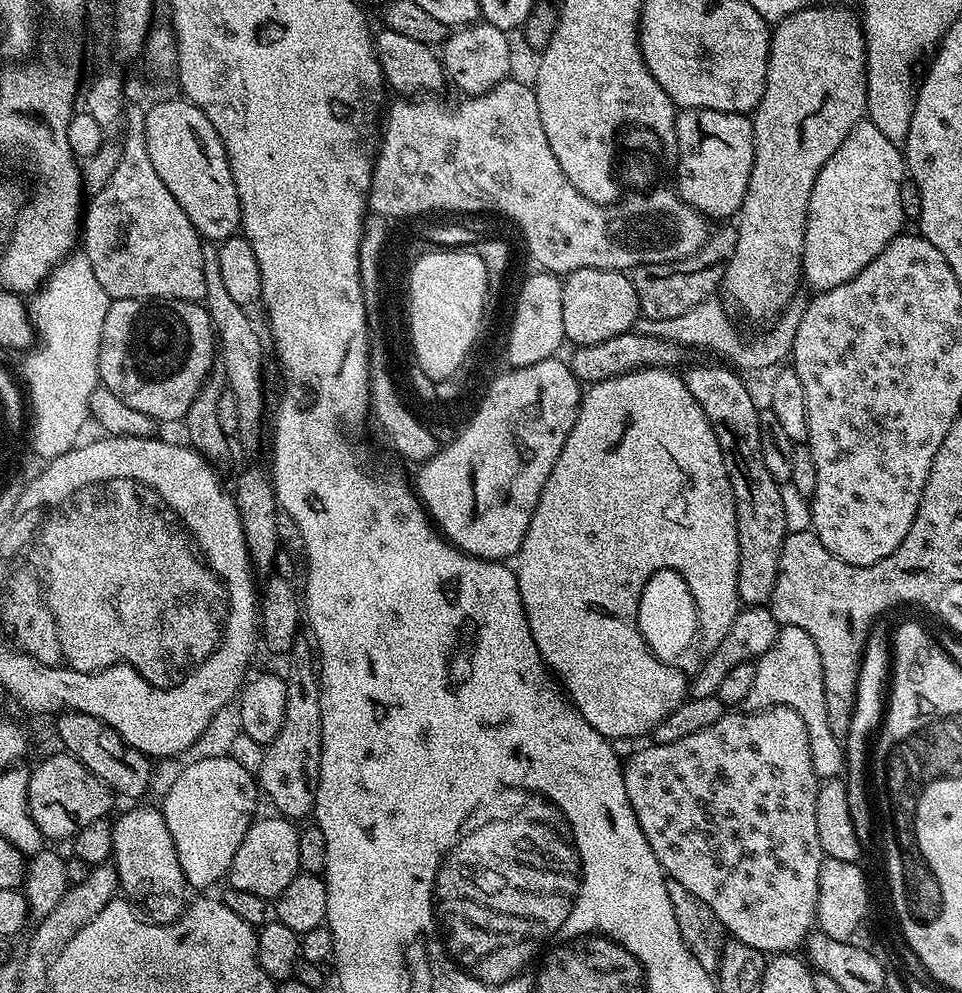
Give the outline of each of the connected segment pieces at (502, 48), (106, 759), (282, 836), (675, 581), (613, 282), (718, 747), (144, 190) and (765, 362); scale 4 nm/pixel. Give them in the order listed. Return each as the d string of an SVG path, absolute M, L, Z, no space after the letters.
M477 22L457 28L444 44L442 63L444 75L465 97L481 96L509 79L510 70L510 36L498 30L493 24Z
M63 711L56 719L54 732L60 738L65 751L81 761L84 766L107 784L117 795L140 797L152 782L152 762L144 752L130 747L108 724L92 715Z
M279 814L271 815L265 820L253 819L242 838L242 846L238 846L238 854L234 854L234 862L230 862L226 880L231 887L238 890L247 890L250 894L258 894L258 898L275 901L300 872L298 862L300 834L293 821Z
M663 568L656 571L647 580L647 584L639 598L639 612L636 615L636 624L639 626L639 632L647 642L648 648L657 658L665 662L676 661L675 659L689 646L690 642L695 641L699 631L696 603L694 603L693 596L690 594L689 584L677 571Z
M583 268L567 273L562 283L562 326L569 345L598 344L623 332L633 331L641 315L640 303L636 288L625 273Z
M777 704L759 710L732 710L721 720L714 722L706 730L698 730L698 734L690 734L690 738L681 738L679 742L669 744L649 743L648 748L636 750L623 765L626 782L626 798L630 798L630 806L638 818L638 826L642 826L642 834L646 834L646 842L650 842L650 850L654 850L654 858L666 869L666 876L677 879L690 890L695 897L706 902L720 923L721 929L733 941L740 941L746 946L763 954L792 954L796 947L809 939L816 924L816 907L818 906L818 874L825 860L822 842L818 842L818 822L814 815L816 790L818 781L814 774L814 762L810 758L810 746L806 726L802 718L794 710Z
M136 118L128 124L128 133L122 139L118 166L110 174L110 182L102 186L87 201L82 217L82 252L88 257L102 290L112 300L138 298L139 300L195 300L203 301L206 294L206 274L202 266L204 244L196 233L186 210L174 202L174 194L166 190L162 178L158 178L146 150L144 121Z
M709 298L694 306L694 310L686 310L686 314L678 314L678 318L666 318L665 320L641 319L638 330L644 336L653 336L669 340L671 344L678 344L685 349L709 348L720 356L725 356L737 369L744 368L772 368L775 369L781 362L787 361L792 355L792 343L794 334L798 330L798 322L804 313L805 301L797 298L788 303L788 307L780 313L778 319L771 325L769 332L761 340L752 340L747 344L740 340L740 332L736 329L734 321L728 317L728 312L716 301Z

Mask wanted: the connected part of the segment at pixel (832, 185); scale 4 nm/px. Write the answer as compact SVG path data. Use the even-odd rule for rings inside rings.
M865 118L850 130L848 137L830 154L830 162L822 166L818 178L814 182L814 190L810 190L810 206L806 214L806 238L804 239L804 270L802 280L816 292L834 290L834 286L842 286L842 282L850 282L886 246L894 237L901 235L906 219L900 202L900 189L906 178L906 161L903 151L878 130L872 121Z

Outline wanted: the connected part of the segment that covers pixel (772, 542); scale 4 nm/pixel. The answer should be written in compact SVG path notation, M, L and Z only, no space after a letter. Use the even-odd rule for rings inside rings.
M696 364L693 368L683 369L682 375L690 394L694 394L694 402L698 402L698 406L702 406L702 410L718 438L718 446L722 450L722 458L726 462L726 474L730 478L730 486L734 490L736 521L738 522L738 554L740 555L738 558L740 603L744 606L764 606L772 599L774 582L778 578L780 551L789 531L786 526L786 513L782 511L780 484L772 477L770 470L766 470L766 461L762 458L762 434L758 434L758 418L761 409L756 408L756 400L752 397L751 390L740 381L741 373L731 367L728 368L711 368L708 364Z

